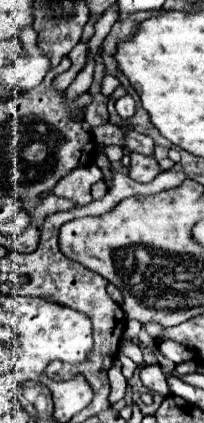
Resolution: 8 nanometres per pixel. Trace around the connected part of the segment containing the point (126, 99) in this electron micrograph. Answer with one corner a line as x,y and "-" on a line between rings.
130,94
122,96
118,102
116,102
116,112
122,116
122,120
128,120
134,116
134,98

